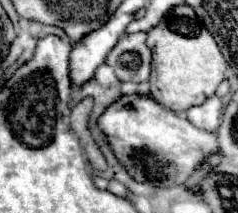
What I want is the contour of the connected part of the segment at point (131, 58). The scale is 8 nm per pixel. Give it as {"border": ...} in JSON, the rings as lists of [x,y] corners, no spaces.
{"border":[[[123,34],[117,46],[109,52],[107,64],[113,66],[117,78],[121,82],[143,82],[149,80],[151,70],[151,50],[145,44],[147,34]]]}

